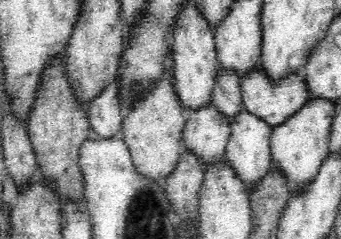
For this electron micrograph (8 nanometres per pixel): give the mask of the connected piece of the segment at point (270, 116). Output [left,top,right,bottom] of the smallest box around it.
[240,63,308,126]

